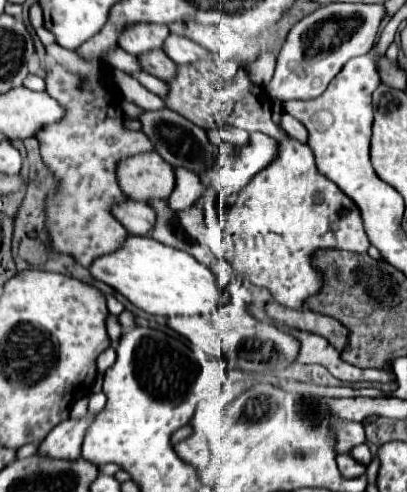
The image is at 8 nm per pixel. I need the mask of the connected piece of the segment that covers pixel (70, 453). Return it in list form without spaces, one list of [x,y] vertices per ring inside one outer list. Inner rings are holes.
[[[86,414],[84,420],[68,420],[58,424],[38,446],[38,456],[50,456],[56,460],[78,460],[80,458],[80,446],[86,434],[86,428],[94,416]]]

